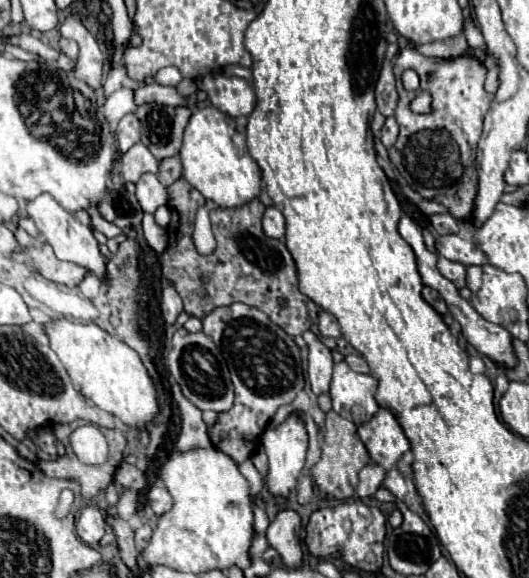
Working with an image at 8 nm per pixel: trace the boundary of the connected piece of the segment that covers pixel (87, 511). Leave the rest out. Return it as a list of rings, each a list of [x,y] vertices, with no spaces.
[[[90,503],[80,511],[80,517],[76,521],[76,531],[84,543],[98,545],[100,539],[104,537],[104,527],[106,519],[96,503]]]

